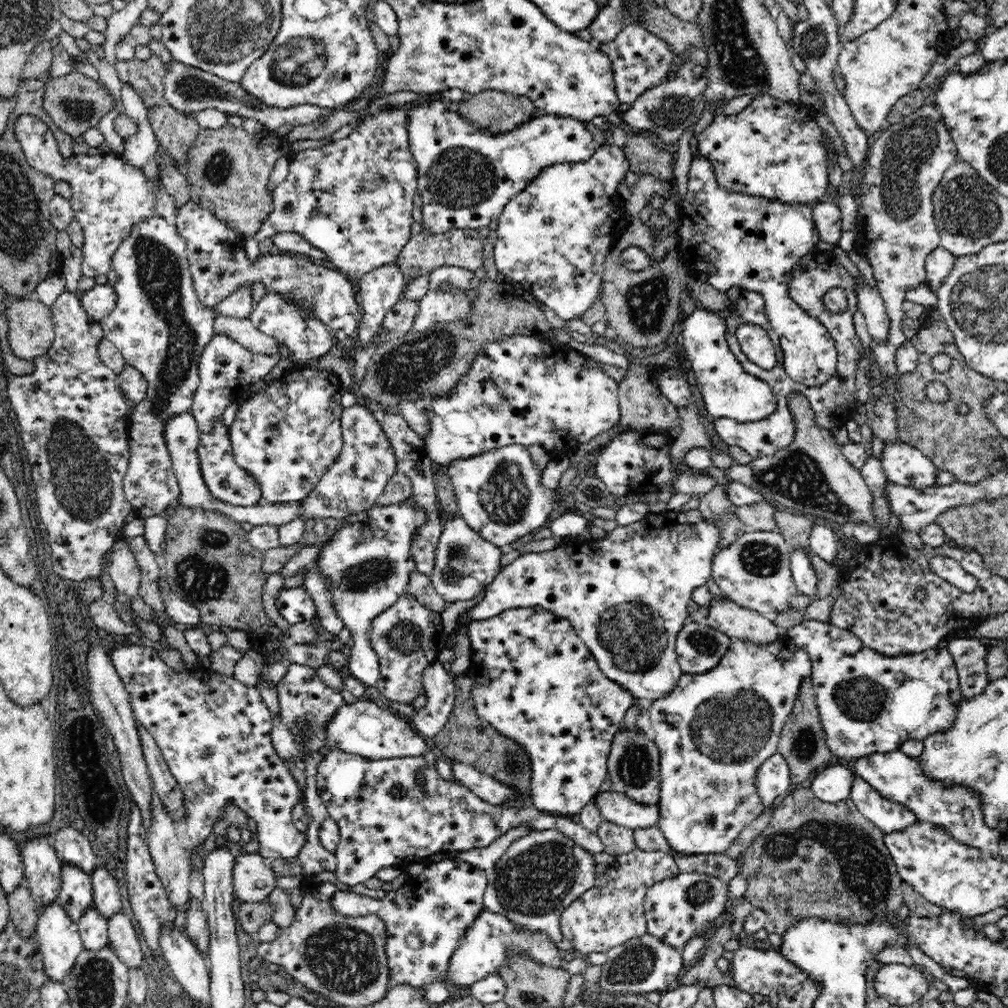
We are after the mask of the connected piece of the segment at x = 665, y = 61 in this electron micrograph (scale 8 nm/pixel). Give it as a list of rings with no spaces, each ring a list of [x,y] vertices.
[[[637,24],[624,27],[614,40],[598,44],[598,47],[613,64],[616,95],[623,108],[631,105],[646,90],[663,82],[675,57],[666,41]]]

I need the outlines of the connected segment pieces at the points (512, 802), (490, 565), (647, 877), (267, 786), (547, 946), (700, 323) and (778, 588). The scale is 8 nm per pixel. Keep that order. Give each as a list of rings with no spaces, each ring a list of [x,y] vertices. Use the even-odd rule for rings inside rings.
[[[468,673],[454,677],[456,685],[455,704],[452,717],[448,718],[440,734],[436,734],[429,741],[431,748],[440,756],[447,757],[454,761],[463,762],[480,772],[495,777],[498,782],[503,782],[506,786],[513,788],[517,794],[517,799],[508,799],[501,806],[504,808],[526,808],[530,796],[530,757],[518,742],[502,736],[488,722],[481,722],[478,719],[475,705],[472,699],[474,681]]]
[[[460,513],[450,515],[443,520],[442,534],[436,546],[434,571],[429,576],[430,581],[448,604],[458,600],[472,600],[486,586],[490,586],[501,572],[500,560],[504,552],[502,548],[488,542],[470,528]]]
[[[636,847],[628,854],[616,855],[616,858],[608,865],[607,871],[601,877],[595,878],[594,886],[562,912],[560,927],[564,937],[572,942],[574,950],[587,956],[594,952],[606,954],[612,948],[625,944],[632,938],[639,938],[646,933],[645,909],[643,908],[645,891],[654,883],[665,878],[672,878],[678,873],[680,872],[676,861],[662,850],[644,851]]]
[[[124,645],[110,654],[110,659],[124,681],[128,691],[133,716],[148,729],[162,751],[166,764],[183,792],[186,810],[186,832],[192,840],[192,852],[213,832],[220,818],[225,818],[224,808],[235,804],[247,816],[256,821],[258,851],[264,858],[294,858],[305,845],[306,835],[292,822],[292,810],[296,802],[303,800],[303,791],[284,760],[278,756],[272,739],[273,715],[263,701],[256,686],[236,681],[232,675],[224,675],[196,667],[196,672],[174,672],[158,655],[158,647]],[[213,748],[213,753],[207,755]]]
[[[484,909],[466,930],[466,936],[462,938],[457,950],[454,950],[448,969],[441,980],[445,986],[468,988],[488,976],[500,974],[501,967],[504,967],[507,962],[509,950],[518,955],[522,953],[527,958],[533,958],[536,963],[542,963],[554,969],[564,968],[565,963],[562,960],[564,953],[546,934],[516,925],[502,914]]]
[[[708,309],[687,312],[682,326],[683,346],[699,385],[704,406],[714,419],[730,418],[751,424],[769,418],[776,410],[776,395],[772,387],[760,378],[748,374],[735,357],[725,337],[725,319]]]
[[[748,529],[736,542],[718,550],[712,562],[711,576],[728,599],[768,618],[786,609],[802,611],[812,602],[812,598],[797,591],[791,573],[791,555],[794,552],[779,532]]]

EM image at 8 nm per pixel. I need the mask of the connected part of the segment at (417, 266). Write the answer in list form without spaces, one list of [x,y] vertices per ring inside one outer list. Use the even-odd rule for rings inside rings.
[[[422,227],[420,233],[412,235],[396,258],[396,265],[400,267],[400,271],[404,275],[405,284],[412,283],[418,276],[428,275],[429,272],[441,266],[456,266],[472,272],[483,266],[484,243],[477,230],[452,229],[442,232],[442,234],[429,234],[429,230]]]

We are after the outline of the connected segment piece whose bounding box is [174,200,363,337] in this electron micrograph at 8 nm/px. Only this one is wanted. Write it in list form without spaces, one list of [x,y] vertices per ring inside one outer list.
[[[191,200],[179,208],[174,224],[186,242],[185,252],[194,291],[205,307],[214,309],[239,286],[248,285],[251,288],[255,282],[262,282],[266,293],[280,293],[286,301],[304,307],[308,314],[318,318],[332,332],[344,330],[348,336],[355,337],[363,314],[359,299],[352,289],[354,282],[339,270],[315,264],[306,256],[283,252],[279,255],[259,255],[256,260],[250,260],[245,251],[244,239],[210,210]]]

